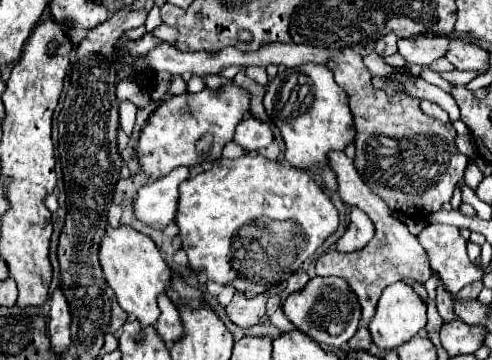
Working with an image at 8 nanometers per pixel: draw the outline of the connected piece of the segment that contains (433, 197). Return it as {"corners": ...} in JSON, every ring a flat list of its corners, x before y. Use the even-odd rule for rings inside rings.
{"corners":[[351,48,341,50,333,54,333,60,329,60,327,68,331,68,335,82,349,94,349,106,355,116,357,124,357,140,355,140,355,168,361,174,363,182,385,200,385,204,399,214,419,216,419,214,431,214,441,210,445,202,451,200,457,182,463,178,465,168,469,164,469,158,461,154,455,146,455,128,453,124,443,124,431,116,427,116,419,104,419,98,407,96,407,94,395,94,387,96,383,90,375,90,371,86,371,72,363,64,361,56,353,52]]}

